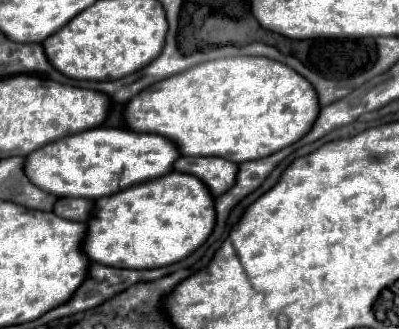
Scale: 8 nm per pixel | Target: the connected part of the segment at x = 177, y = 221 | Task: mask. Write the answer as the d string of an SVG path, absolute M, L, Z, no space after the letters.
M170 172L154 182L144 182L130 186L118 194L106 196L96 200L94 214L88 222L88 236L84 242L84 252L90 256L92 262L100 262L114 268L160 268L170 266L174 262L184 260L194 250L198 250L212 234L216 224L216 210L214 210L214 196L210 194L208 186L198 182L192 174L184 172Z

